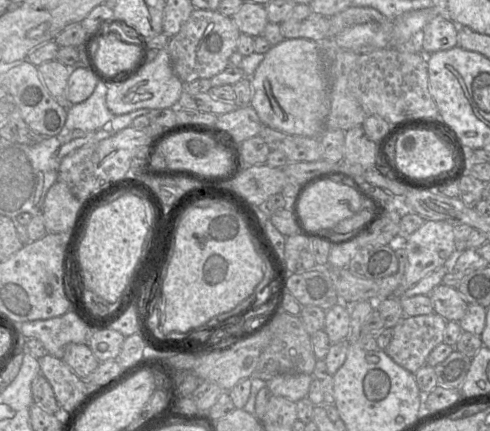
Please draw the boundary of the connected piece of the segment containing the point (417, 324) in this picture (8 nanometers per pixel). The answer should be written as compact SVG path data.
M436 313L404 317L393 327L392 339L384 351L396 364L415 374L427 364L431 351L443 343L446 324L447 321Z

